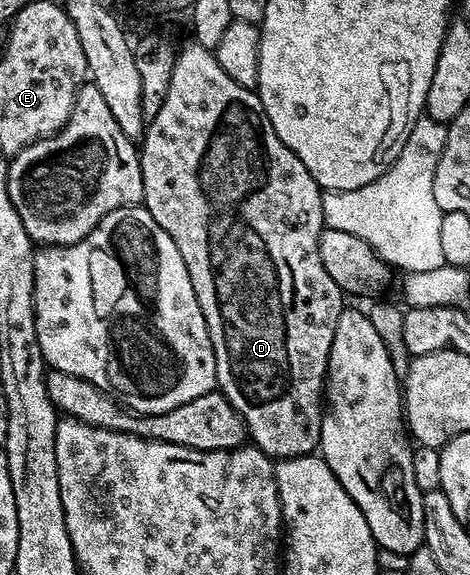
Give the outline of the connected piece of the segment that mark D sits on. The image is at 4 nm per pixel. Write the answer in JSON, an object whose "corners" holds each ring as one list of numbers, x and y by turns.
{"corners":[[194,41,188,43,184,51,182,48,176,54,169,93,165,93,165,105,161,105,157,117,146,124,141,146,138,148,143,182,142,206,146,207,153,221,157,221,157,225,161,225,161,229,165,229,169,237,173,237,173,245,177,245,177,253,181,253,185,269,189,269,189,281,193,281,193,293,197,293,197,305,201,305,201,313,209,329,209,341,213,345,218,390,223,392,229,405,233,405,233,409,237,409,237,413,243,418,250,442,275,461,309,455,319,447,325,410,327,362,337,321,345,309,345,293,339,288,337,281,333,281,333,277,325,273,325,265,321,265,319,238,325,230,323,191,309,169,305,169,303,162,286,147,281,137,277,137,258,94,237,85,237,81,233,81,233,77,229,77,229,73,225,73,225,69,217,65,214,54,208,48]]}

